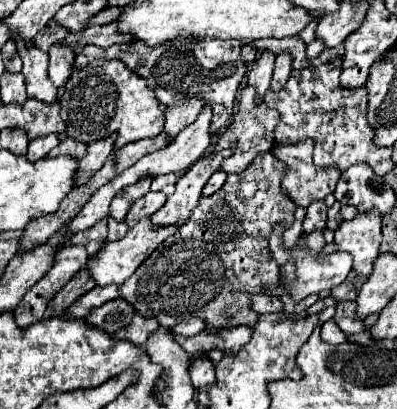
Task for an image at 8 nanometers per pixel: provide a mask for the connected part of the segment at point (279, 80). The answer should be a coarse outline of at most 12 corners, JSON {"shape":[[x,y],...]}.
{"shape":[[277,55],[271,89],[279,91],[291,73],[291,55]]}

